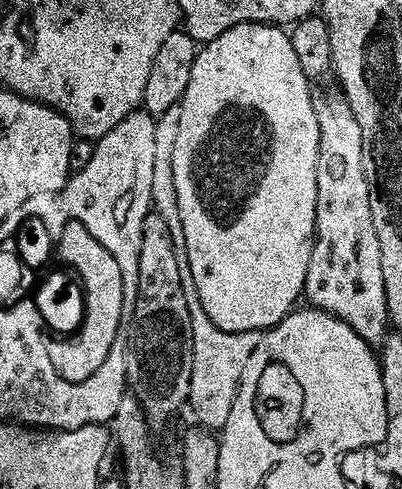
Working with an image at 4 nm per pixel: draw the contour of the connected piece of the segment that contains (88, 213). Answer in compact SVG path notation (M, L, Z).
M137 110L96 144L96 153L86 170L75 173L65 186L64 208L57 215L80 216L96 233L125 270L134 270L142 254L144 223L153 211L154 157L157 121L146 111Z

